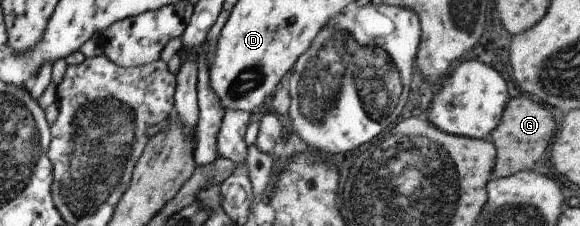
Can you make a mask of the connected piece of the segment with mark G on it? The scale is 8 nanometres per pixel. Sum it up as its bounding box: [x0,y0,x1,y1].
[488,94,554,178]

